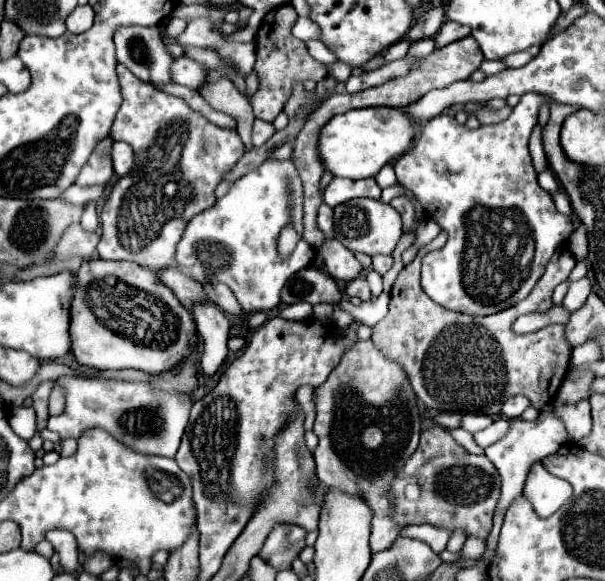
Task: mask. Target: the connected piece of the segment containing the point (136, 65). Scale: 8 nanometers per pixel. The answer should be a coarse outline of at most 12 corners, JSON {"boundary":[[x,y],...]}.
{"boundary":[[117,27],[117,61],[169,83],[173,57],[159,27]]}

